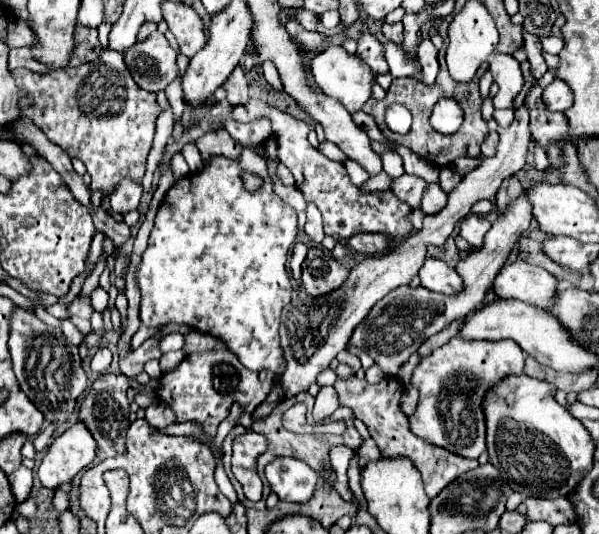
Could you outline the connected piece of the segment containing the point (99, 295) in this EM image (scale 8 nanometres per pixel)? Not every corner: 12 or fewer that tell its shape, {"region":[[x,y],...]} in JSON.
{"region":[[102,287],[92,291],[92,305],[96,311],[108,307],[108,293]]}

